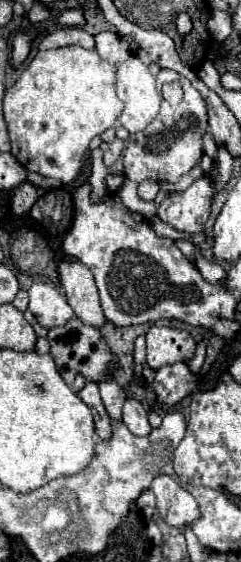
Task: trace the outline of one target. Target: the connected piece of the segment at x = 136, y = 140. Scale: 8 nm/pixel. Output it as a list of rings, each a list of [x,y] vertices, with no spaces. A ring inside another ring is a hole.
[[[160,70],[156,76],[158,84],[172,84],[178,82],[182,86],[184,98],[180,104],[172,108],[162,108],[162,114],[142,132],[136,132],[128,138],[126,152],[124,152],[124,172],[126,178],[140,184],[142,180],[156,180],[156,182],[178,182],[180,176],[188,174],[188,170],[200,164],[202,158],[202,138],[208,130],[208,114],[206,102],[200,92],[180,74],[174,70]]]

